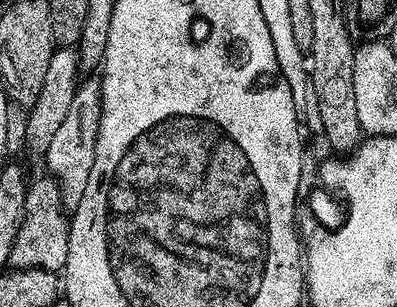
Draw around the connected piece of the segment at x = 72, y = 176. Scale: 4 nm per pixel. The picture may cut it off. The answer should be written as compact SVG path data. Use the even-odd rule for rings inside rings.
M84 79L76 88L74 103L70 103L70 112L66 114L66 120L58 127L54 139L50 139L50 147L42 158L43 164L48 164L47 172L58 183L65 210L75 211L78 203L82 203L86 183L90 183L90 167L94 167L96 136L99 130L100 81Z

